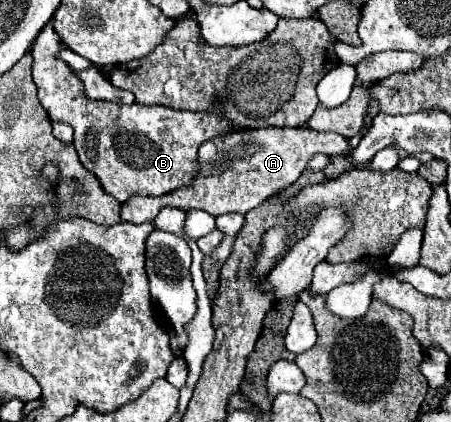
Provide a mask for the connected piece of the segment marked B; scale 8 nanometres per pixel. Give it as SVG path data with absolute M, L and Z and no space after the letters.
M50 20L32 46L32 74L38 86L38 98L50 120L66 122L74 128L74 148L80 162L100 178L102 188L118 202L126 202L132 194L160 196L190 184L196 174L198 146L232 130L220 112L186 112L164 106L124 106L106 100L90 100L84 94L82 80L58 56L62 48L62 38L56 34Z

